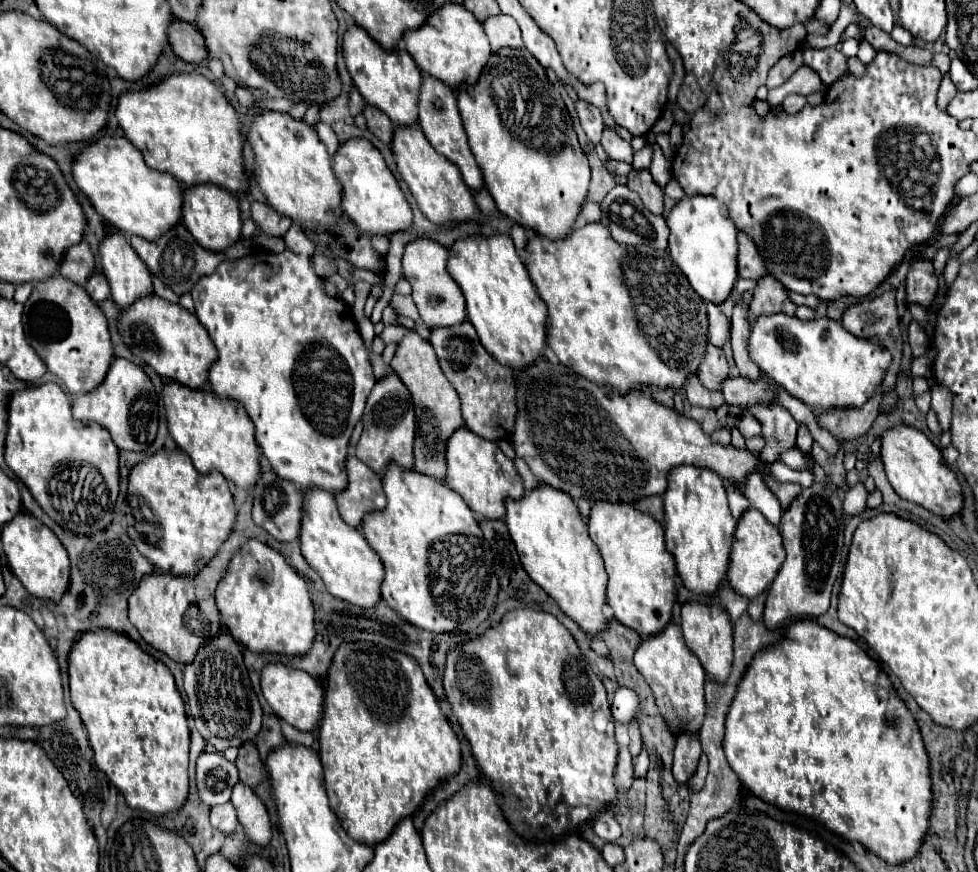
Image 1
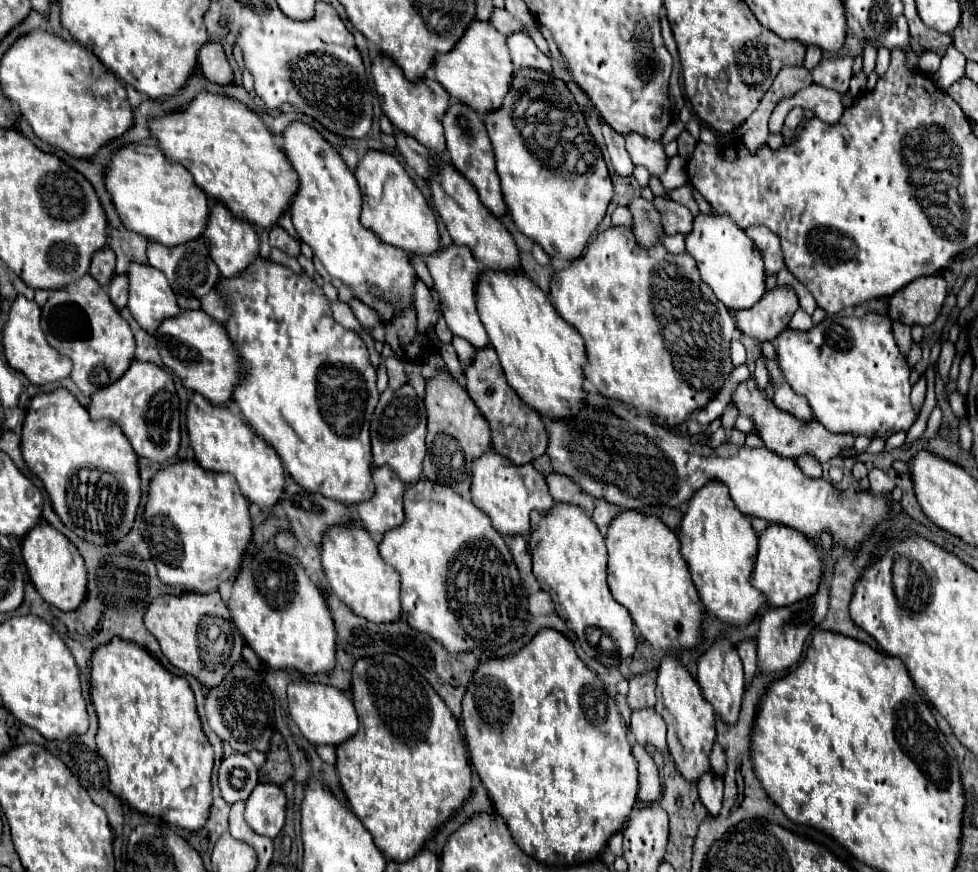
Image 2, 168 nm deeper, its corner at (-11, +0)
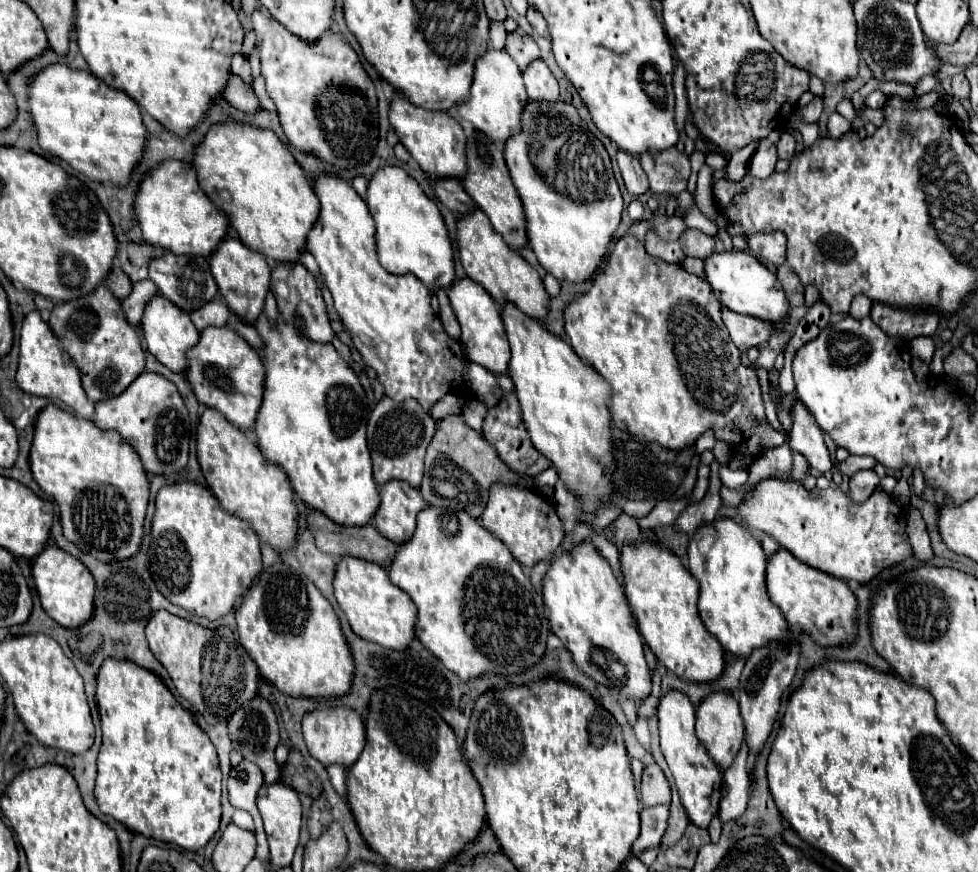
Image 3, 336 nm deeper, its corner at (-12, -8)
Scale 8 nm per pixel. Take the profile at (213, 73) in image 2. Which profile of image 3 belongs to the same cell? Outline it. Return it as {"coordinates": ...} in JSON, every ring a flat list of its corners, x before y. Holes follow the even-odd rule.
{"coordinates":[[231,75,229,77,229,85,225,89,225,99,235,107,235,109,241,109,245,113,257,113,261,111,261,103,259,99,255,97,251,85,243,83,237,75]]}

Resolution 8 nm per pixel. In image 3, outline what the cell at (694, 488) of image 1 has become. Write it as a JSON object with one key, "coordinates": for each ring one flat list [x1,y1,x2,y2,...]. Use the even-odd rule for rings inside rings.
{"coordinates":[[715,519,709,525,701,525,687,555,689,571,699,581,701,589,699,615,725,651,747,659,755,649,761,649,771,641,783,645,789,643,789,625,781,609,773,605,767,595,767,555,763,553,761,543,743,525,733,519],[703,537,713,537,713,545,707,553,701,553,699,549,699,541]]}

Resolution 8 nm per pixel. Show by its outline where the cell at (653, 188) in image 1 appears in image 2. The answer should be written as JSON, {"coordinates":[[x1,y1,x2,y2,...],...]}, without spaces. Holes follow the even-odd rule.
{"coordinates":[[654,197,652,205,662,213,664,229,668,235,674,233,686,235,692,231,692,213,684,205,672,201,670,197]]}

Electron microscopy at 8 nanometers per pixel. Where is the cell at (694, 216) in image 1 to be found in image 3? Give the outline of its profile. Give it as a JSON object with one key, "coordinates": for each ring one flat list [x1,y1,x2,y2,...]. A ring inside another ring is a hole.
{"coordinates":[[725,251,725,253,713,253,705,259,705,275,709,285,713,287,715,297,727,305,731,311,735,313,743,313,743,315,751,315,757,317,761,321,769,321,769,323,777,323,773,325,775,331,781,331,785,325,789,315,791,315,791,307,785,299,783,287,779,283,779,279,775,277,775,273,771,273,757,257,753,257,747,251]]}

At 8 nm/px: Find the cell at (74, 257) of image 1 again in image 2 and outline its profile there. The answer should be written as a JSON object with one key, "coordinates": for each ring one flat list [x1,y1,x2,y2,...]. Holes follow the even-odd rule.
{"coordinates":[[104,247,100,251,94,253,92,261,90,261,90,275,102,285,106,287,114,275,114,265,116,265,116,257,114,251,110,247]]}

